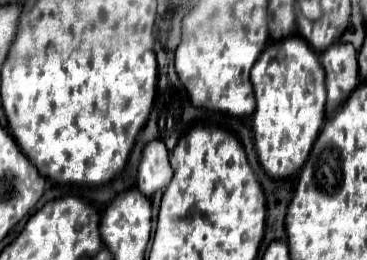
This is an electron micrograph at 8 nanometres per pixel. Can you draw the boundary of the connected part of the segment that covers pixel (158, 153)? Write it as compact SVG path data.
M151 141L141 157L139 175L137 175L137 189L153 197L157 191L165 189L173 179L173 169L169 165L169 151L163 141Z

